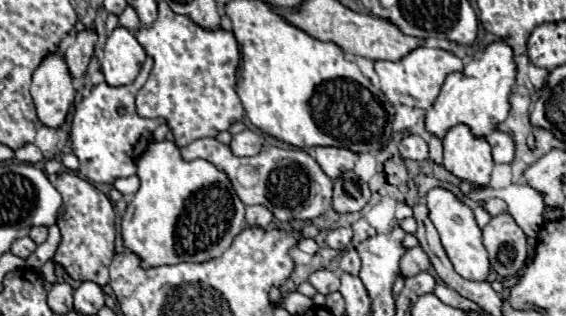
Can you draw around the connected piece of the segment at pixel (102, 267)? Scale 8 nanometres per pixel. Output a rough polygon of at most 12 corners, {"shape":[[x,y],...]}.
{"shape":[[72,171],[56,179],[62,241],[52,257],[76,281],[108,285],[116,215]]}

